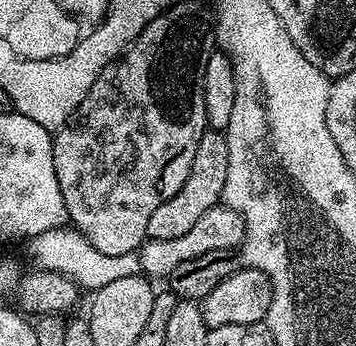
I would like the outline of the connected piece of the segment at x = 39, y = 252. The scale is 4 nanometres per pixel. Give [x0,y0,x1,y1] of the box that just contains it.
[29,227,140,291]

